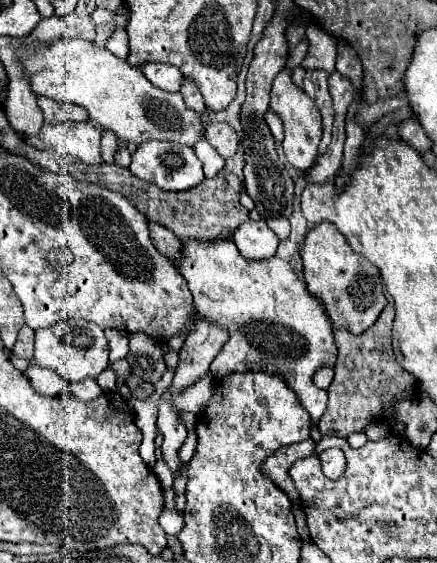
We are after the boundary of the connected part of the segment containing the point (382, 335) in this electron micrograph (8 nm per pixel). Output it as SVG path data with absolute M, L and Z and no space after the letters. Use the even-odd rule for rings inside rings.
M388 304L376 324L362 332L360 336L348 332L346 328L338 328L336 346L338 346L338 362L334 366L334 378L328 386L328 404L318 422L322 436L348 436L352 432L362 432L366 424L378 422L388 402L398 398L410 398L416 394L416 378L406 372L394 358L390 328L394 320L394 306Z

